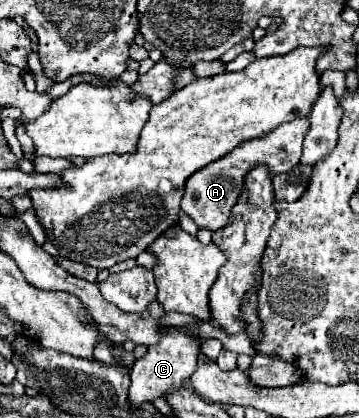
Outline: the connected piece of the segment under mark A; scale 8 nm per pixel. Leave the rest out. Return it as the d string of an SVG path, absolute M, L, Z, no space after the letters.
M300 117L294 121L288 121L284 125L278 125L264 137L256 137L250 141L244 141L218 161L212 161L204 169L198 169L198 173L192 173L186 181L184 197L182 197L182 209L194 219L194 223L200 229L222 229L228 225L228 219L232 215L232 207L236 205L240 193L244 191L244 179L248 171L252 171L256 165L268 165L268 171L274 175L290 171L298 161L302 153L302 141L308 133L310 121L308 117Z

